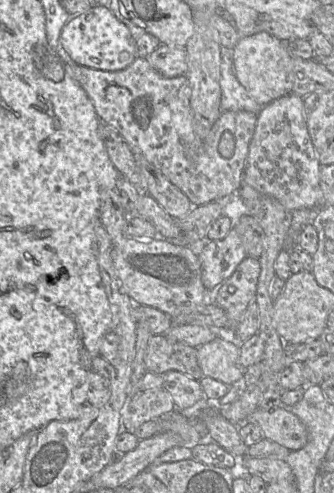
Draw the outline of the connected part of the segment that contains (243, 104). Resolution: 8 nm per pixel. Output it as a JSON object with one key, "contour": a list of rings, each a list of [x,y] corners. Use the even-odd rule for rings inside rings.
{"contour":[[[222,50],[220,66],[221,112],[244,110],[258,114],[263,108],[237,80],[232,61],[232,50]]]}

